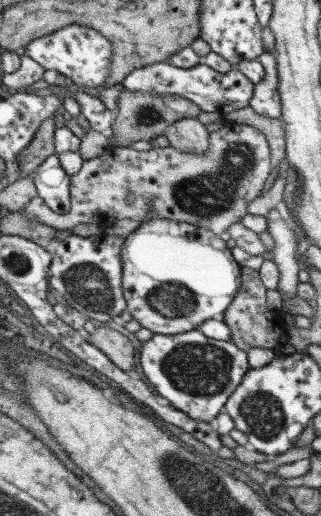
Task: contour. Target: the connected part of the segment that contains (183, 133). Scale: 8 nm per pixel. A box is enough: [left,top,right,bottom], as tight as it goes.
[164,118,210,154]

